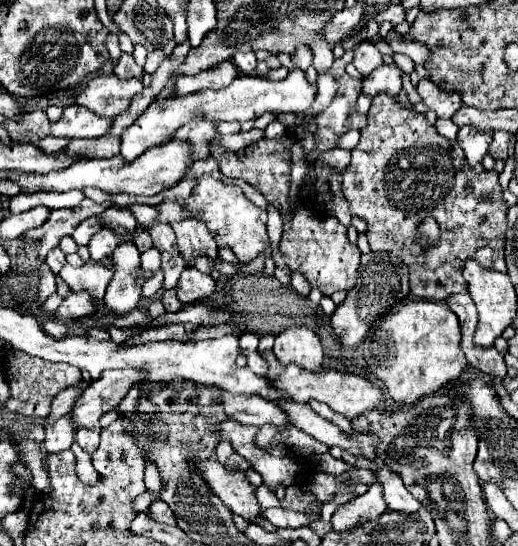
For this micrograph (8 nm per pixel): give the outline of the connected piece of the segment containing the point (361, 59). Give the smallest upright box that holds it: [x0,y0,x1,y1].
[353,44,383,78]

